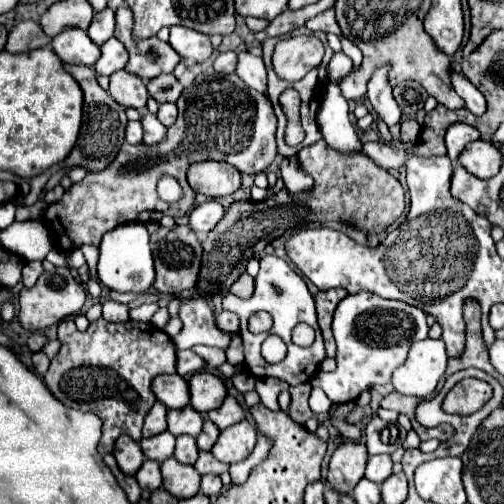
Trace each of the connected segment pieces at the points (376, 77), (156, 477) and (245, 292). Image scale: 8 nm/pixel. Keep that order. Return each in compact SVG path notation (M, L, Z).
M383 66L371 76L369 86L367 86L367 96L369 96L373 110L391 128L391 126L397 126L401 122L401 108L397 106L397 102L391 96L391 86L387 82L387 70L389 70L389 66Z
M145 460L143 466L139 468L139 472L135 474L137 482L141 488L147 488L147 490L157 490L161 486L161 470L159 470L159 464L155 460Z
M243 274L243 276L241 276L241 278L231 286L231 292L233 292L235 296L247 298L247 296L251 296L251 294L253 294L253 288L255 288L253 278L251 278L249 274Z

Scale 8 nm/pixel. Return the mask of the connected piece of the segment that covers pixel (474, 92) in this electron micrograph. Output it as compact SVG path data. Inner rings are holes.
M451 72L451 78L453 78L453 88L455 88L455 92L465 100L465 108L467 108L469 112L473 112L475 116L485 114L485 108L487 108L485 96L483 96L463 74Z

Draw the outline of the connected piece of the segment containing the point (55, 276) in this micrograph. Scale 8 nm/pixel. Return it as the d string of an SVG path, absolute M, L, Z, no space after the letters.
M55 268L53 272L43 272L37 284L19 294L19 322L25 330L37 332L51 324L59 324L67 316L77 316L85 304L85 290L79 282L73 280L67 268Z

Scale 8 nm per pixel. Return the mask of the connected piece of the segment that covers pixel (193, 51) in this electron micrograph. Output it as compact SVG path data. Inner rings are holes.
M171 26L171 36L169 36L169 44L183 56L195 62L203 62L211 56L213 48L211 48L211 40L209 36L197 32L197 30L189 30L185 26Z

